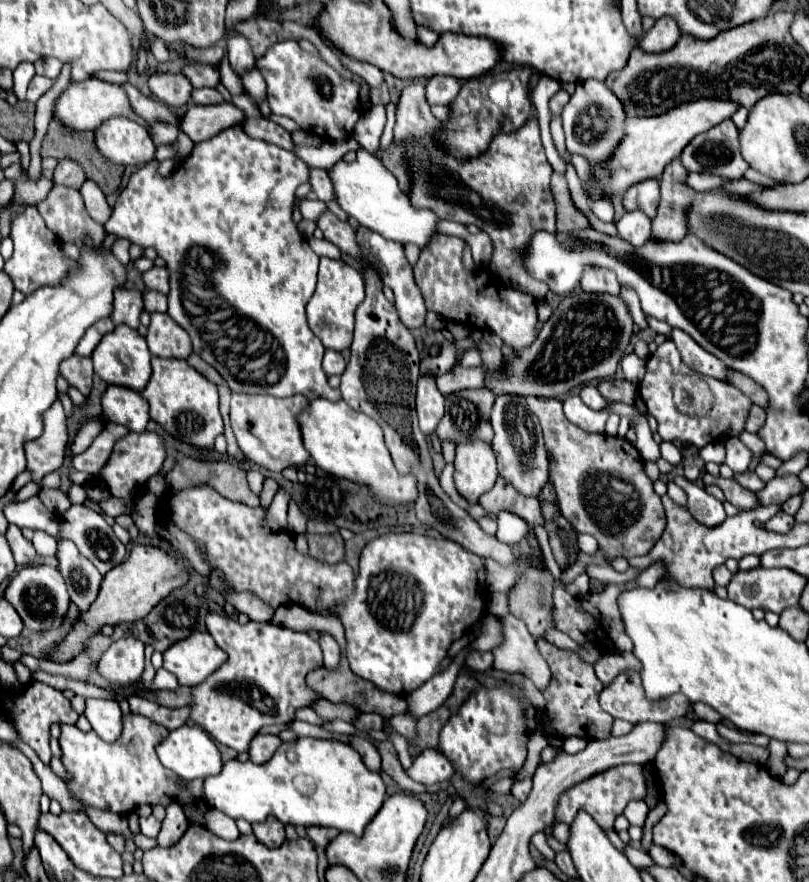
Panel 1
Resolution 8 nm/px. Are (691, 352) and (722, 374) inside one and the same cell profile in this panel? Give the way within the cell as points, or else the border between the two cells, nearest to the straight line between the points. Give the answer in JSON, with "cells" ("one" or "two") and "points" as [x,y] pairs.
{"cells":"one","points":[[717,365]]}

